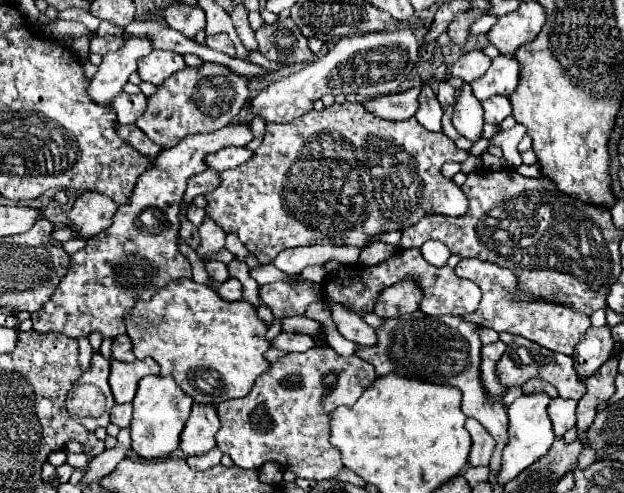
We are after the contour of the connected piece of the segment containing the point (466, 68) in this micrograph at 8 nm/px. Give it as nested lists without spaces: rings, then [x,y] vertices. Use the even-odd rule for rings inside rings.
[[[469,51],[457,59],[457,63],[451,67],[451,75],[471,83],[473,79],[479,79],[479,75],[483,75],[489,69],[489,63],[491,59],[483,51]]]

